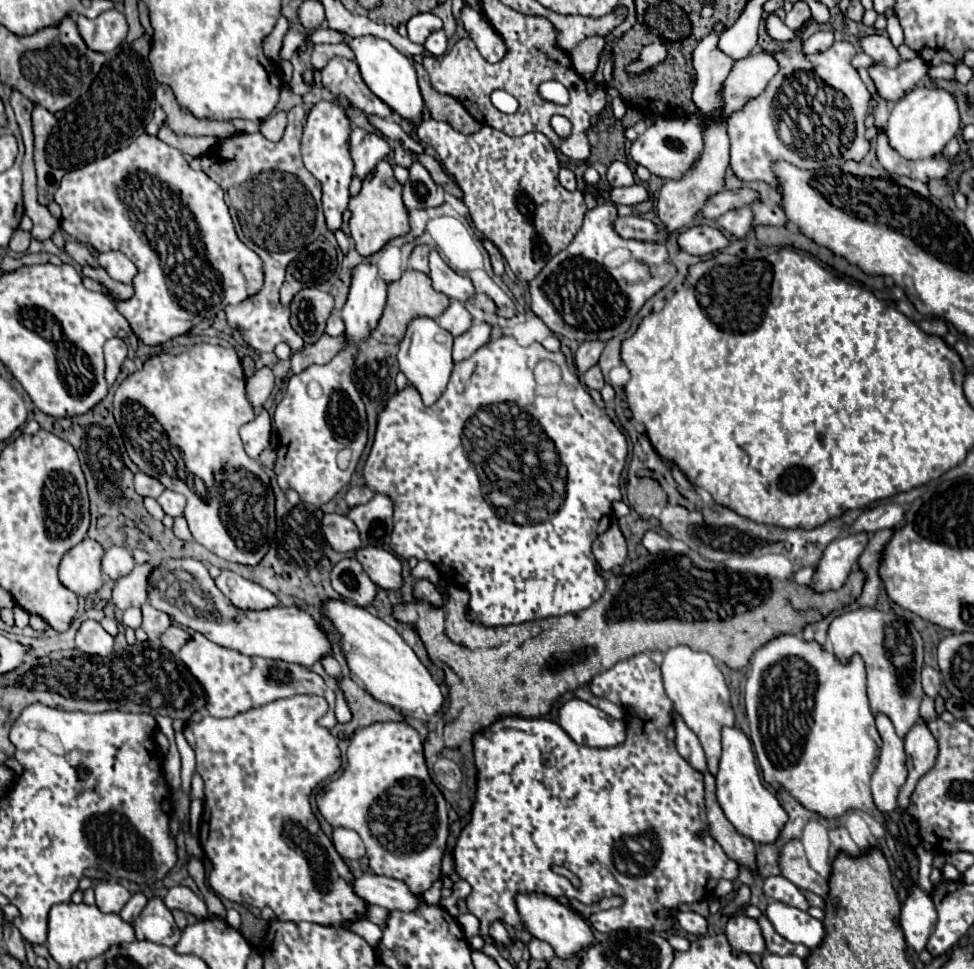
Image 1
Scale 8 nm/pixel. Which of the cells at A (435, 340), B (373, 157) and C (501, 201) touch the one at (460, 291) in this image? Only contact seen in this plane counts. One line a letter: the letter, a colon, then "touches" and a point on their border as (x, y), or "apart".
A: apart
B: apart
C: apart

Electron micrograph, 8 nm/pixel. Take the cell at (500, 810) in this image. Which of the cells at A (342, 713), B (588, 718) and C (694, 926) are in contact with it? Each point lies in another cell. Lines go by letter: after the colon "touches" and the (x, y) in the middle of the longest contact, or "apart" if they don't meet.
A: apart
B: touches (588, 745)
C: touches (676, 919)

